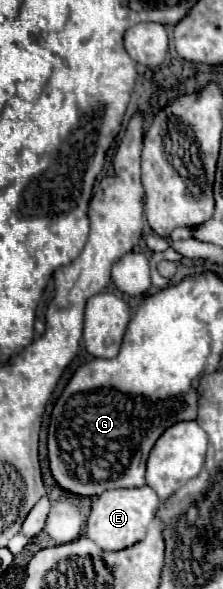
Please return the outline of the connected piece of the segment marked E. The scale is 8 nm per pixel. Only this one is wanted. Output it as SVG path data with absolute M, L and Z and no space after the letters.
M148 485L138 489L110 489L92 499L92 513L86 525L86 537L90 537L104 551L122 551L142 541L150 521L158 511L160 499Z

